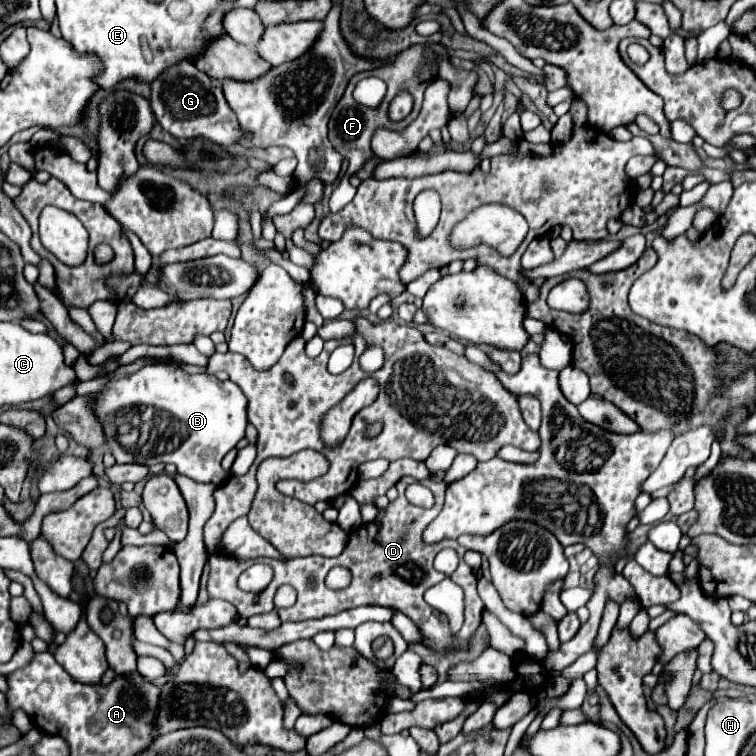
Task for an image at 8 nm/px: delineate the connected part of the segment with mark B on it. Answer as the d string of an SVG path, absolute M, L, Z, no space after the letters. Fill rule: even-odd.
M147 365L139 369L133 375L127 375L119 381L111 381L101 389L101 393L93 401L95 413L103 421L107 441L113 449L113 455L117 457L117 463L141 463L141 465L155 465L159 461L163 463L175 463L177 473L187 475L199 483L215 483L221 485L227 481L229 473L221 467L221 459L245 437L245 429L249 425L247 419L247 397L235 385L233 381L219 381L215 375L187 375L177 369L169 369L165 365ZM125 409L131 409L131 415L147 415L139 421L139 437L131 445L131 453L121 447L117 439L117 415Z

